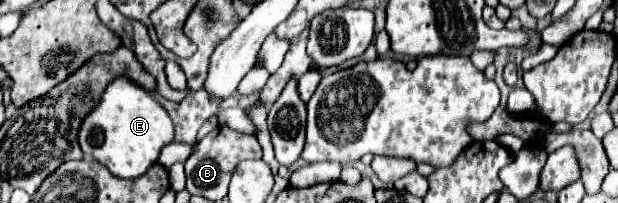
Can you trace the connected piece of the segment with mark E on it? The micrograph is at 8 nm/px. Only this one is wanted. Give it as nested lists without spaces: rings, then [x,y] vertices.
[[[117,77],[105,87],[101,103],[97,103],[93,113],[81,121],[81,129],[77,131],[77,143],[85,157],[99,161],[115,177],[123,179],[135,179],[143,175],[153,163],[157,163],[161,147],[171,141],[173,123],[167,111],[149,91],[133,85],[133,81],[127,81],[127,77]]]

